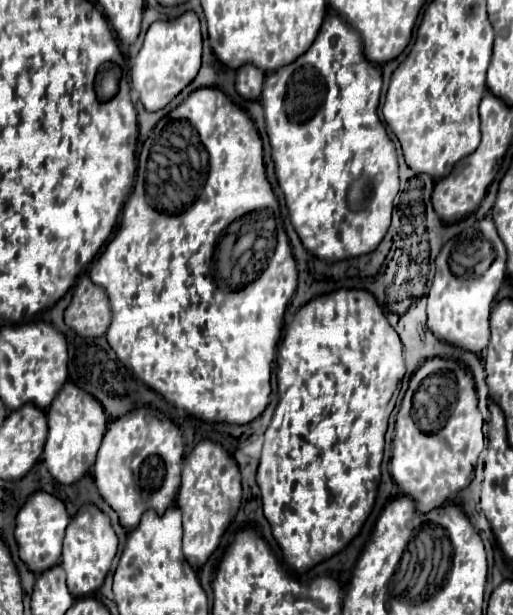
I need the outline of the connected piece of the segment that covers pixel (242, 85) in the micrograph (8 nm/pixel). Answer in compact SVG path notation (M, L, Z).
M244 65L236 71L236 91L248 99L248 101L258 101L264 85L264 73L256 69L254 65Z

